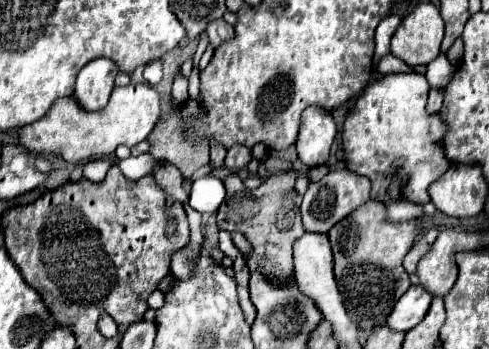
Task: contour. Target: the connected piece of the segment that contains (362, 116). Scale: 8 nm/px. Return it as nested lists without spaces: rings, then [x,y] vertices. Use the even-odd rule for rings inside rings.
[[[418,72],[386,74],[370,82],[356,98],[344,120],[342,148],[346,168],[372,182],[370,198],[382,204],[408,200],[414,204],[430,202],[428,186],[450,168],[444,152],[448,124],[438,114],[426,112],[430,84]]]

